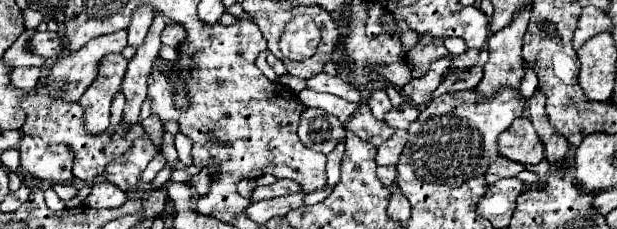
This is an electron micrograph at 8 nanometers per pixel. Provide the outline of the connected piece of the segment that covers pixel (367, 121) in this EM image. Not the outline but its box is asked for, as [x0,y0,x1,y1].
[347,100,395,146]

